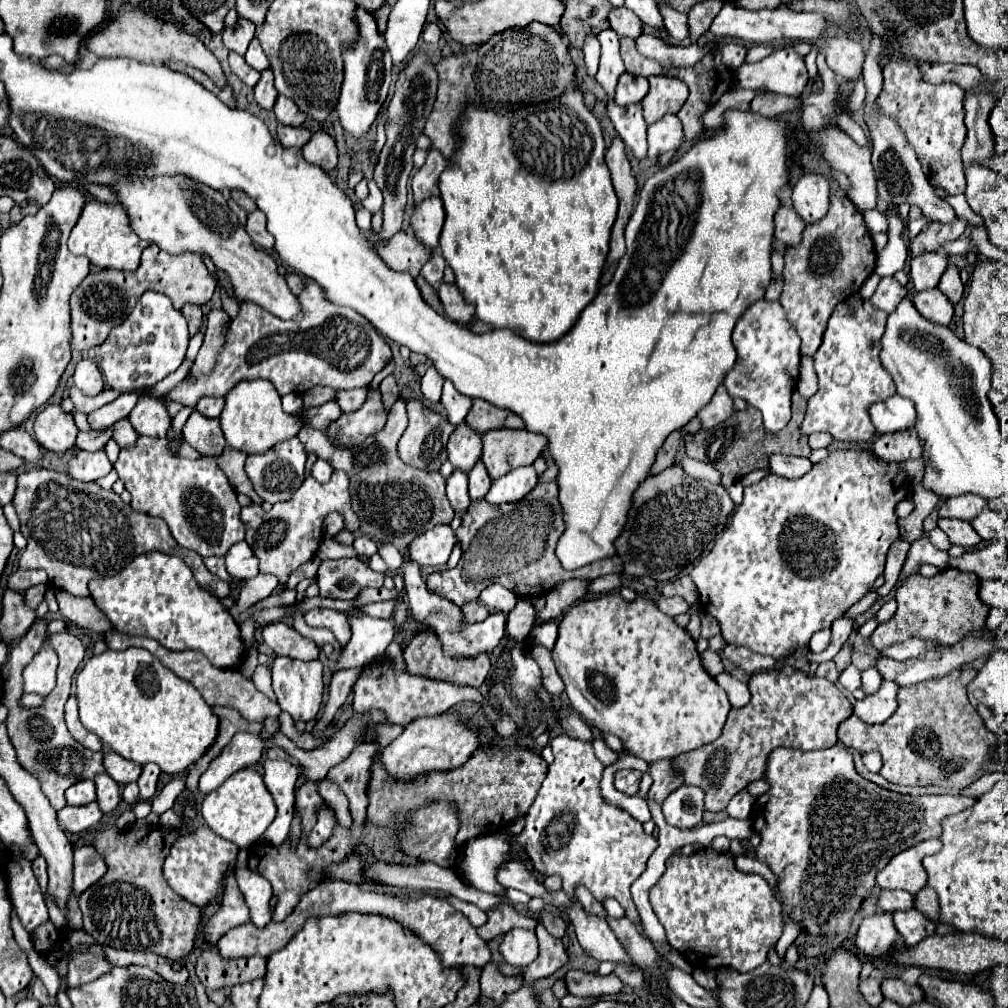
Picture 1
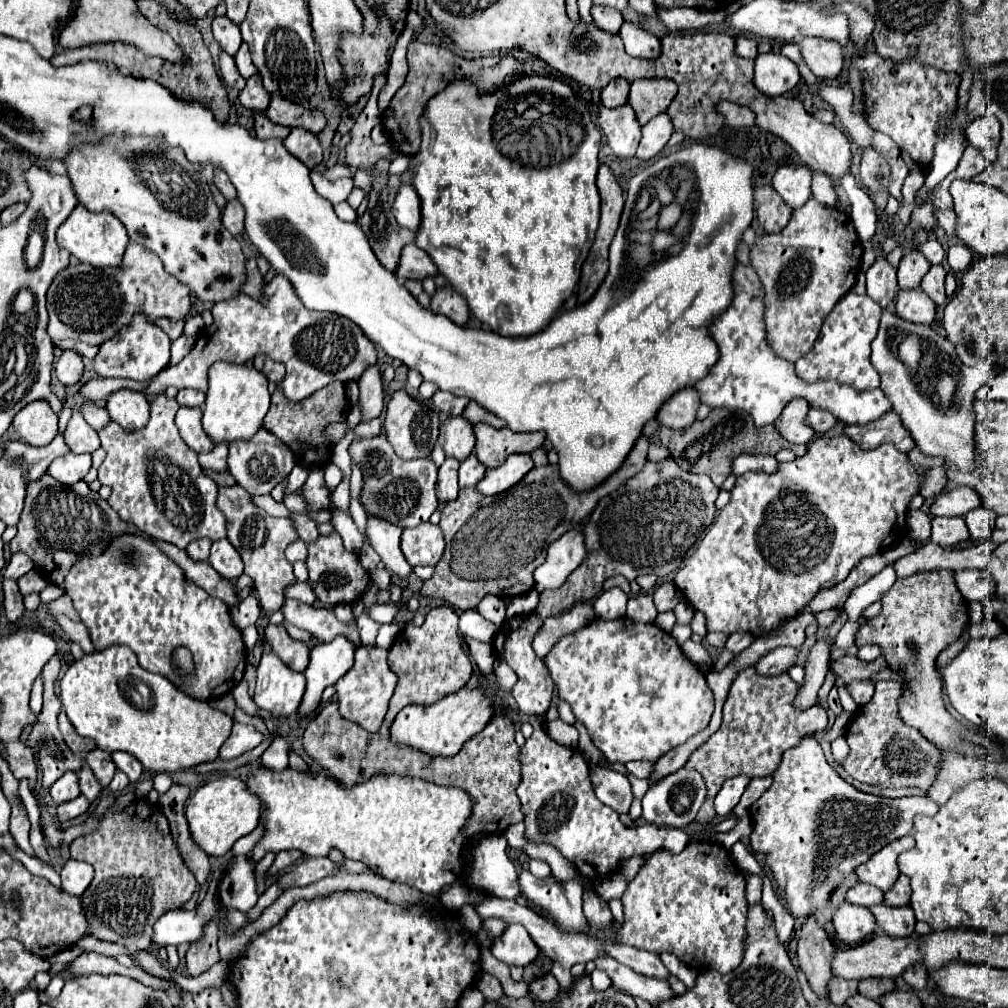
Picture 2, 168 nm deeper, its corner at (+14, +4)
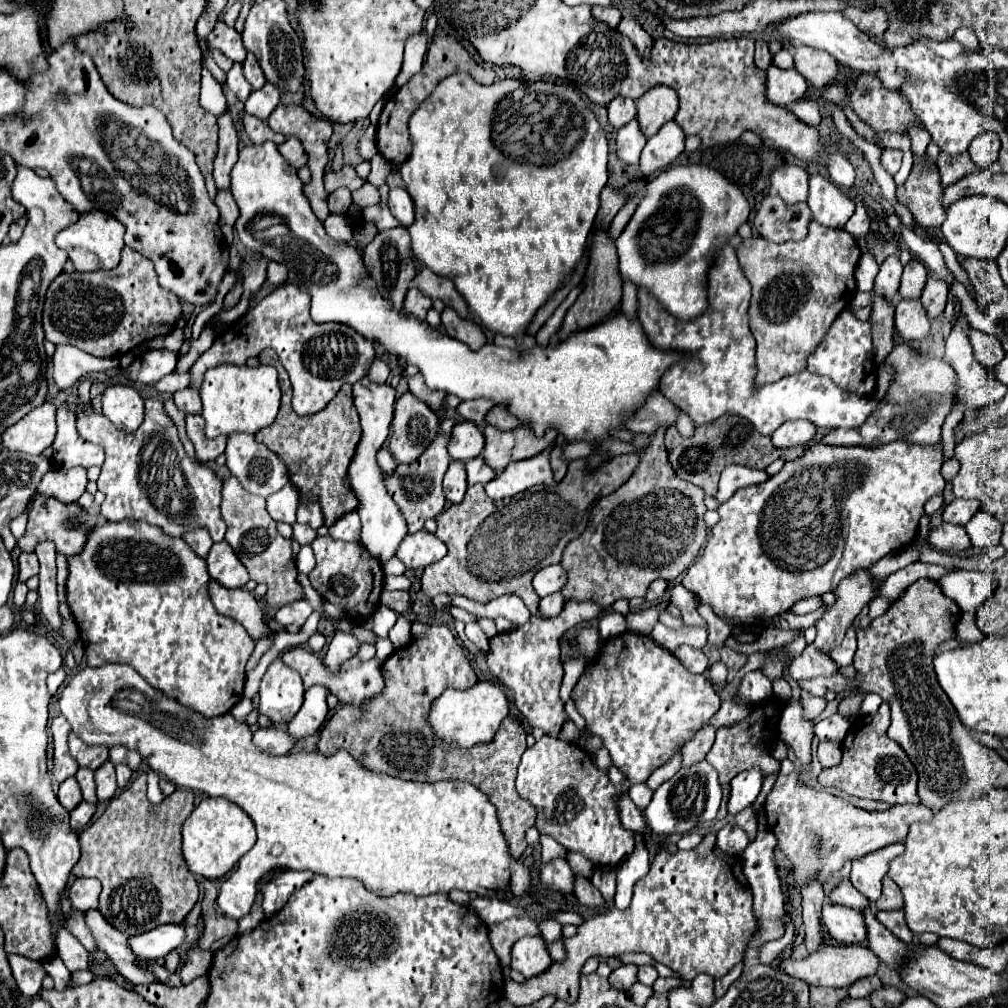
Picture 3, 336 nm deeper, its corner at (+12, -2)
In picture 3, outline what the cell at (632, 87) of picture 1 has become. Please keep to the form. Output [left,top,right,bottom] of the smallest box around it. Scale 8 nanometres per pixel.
[608,97,636,129]

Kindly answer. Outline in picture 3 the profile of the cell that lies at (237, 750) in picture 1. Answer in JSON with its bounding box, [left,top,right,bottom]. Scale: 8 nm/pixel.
[254,727,296,755]

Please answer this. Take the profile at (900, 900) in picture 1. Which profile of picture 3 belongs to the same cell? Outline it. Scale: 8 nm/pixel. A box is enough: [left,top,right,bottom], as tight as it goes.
[828,879,870,911]

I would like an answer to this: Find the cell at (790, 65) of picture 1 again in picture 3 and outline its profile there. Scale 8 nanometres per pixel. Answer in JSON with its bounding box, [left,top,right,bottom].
[768,67,808,105]

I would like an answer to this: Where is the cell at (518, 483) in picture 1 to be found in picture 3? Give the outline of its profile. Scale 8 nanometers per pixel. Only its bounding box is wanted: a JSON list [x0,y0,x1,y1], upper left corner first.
[486,445,556,499]

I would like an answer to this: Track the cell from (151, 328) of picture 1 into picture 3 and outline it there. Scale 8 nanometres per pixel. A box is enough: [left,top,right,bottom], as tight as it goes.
[120,351,178,385]

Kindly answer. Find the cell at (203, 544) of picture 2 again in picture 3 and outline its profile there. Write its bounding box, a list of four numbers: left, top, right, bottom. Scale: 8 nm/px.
[182,529,212,559]

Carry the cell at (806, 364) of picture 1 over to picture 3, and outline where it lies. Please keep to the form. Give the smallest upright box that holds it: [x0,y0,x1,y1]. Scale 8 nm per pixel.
[772,419,816,447]

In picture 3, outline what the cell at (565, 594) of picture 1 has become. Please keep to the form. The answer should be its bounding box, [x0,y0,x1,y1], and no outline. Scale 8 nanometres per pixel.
[562,427,708,609]

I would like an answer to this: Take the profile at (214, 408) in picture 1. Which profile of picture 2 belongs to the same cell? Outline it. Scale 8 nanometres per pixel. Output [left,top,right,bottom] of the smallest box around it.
[176,389,206,407]

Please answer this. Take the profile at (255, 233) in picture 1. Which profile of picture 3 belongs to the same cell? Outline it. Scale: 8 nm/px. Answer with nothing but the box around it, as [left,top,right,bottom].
[214,191,238,243]

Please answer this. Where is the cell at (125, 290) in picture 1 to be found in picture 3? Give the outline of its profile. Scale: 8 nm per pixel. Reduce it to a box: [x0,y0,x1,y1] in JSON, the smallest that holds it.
[42,247,182,357]

